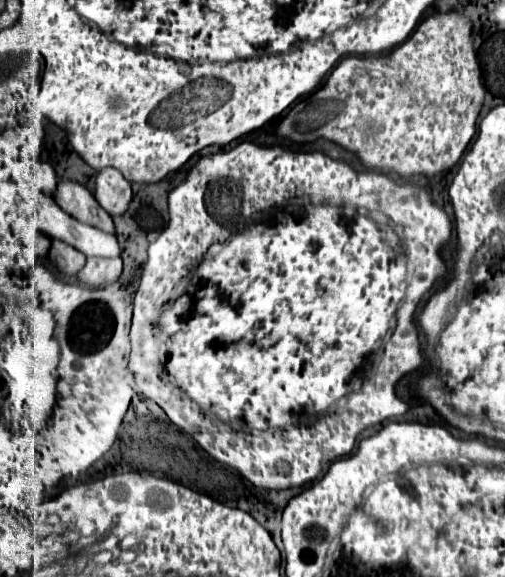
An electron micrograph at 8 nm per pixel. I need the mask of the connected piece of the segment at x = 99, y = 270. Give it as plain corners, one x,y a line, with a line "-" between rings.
87,259
87,265
79,271
77,279
91,287
103,287
119,281
123,271
121,259

